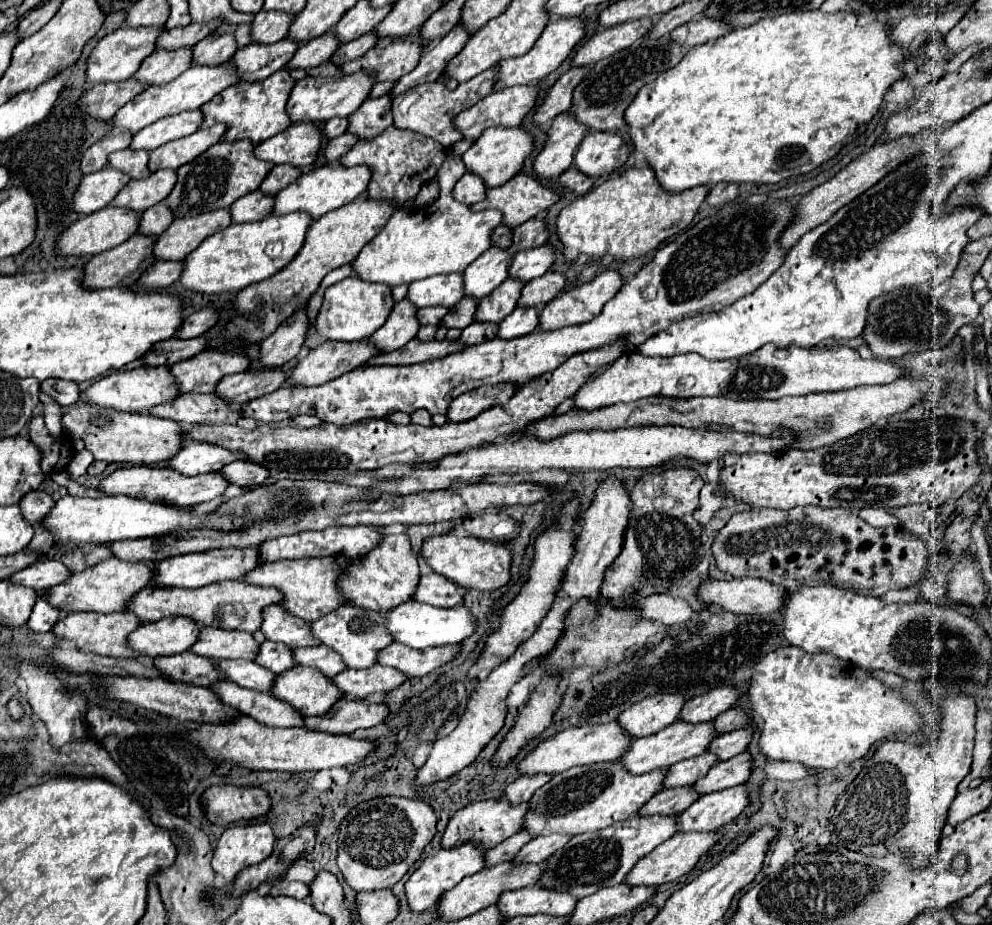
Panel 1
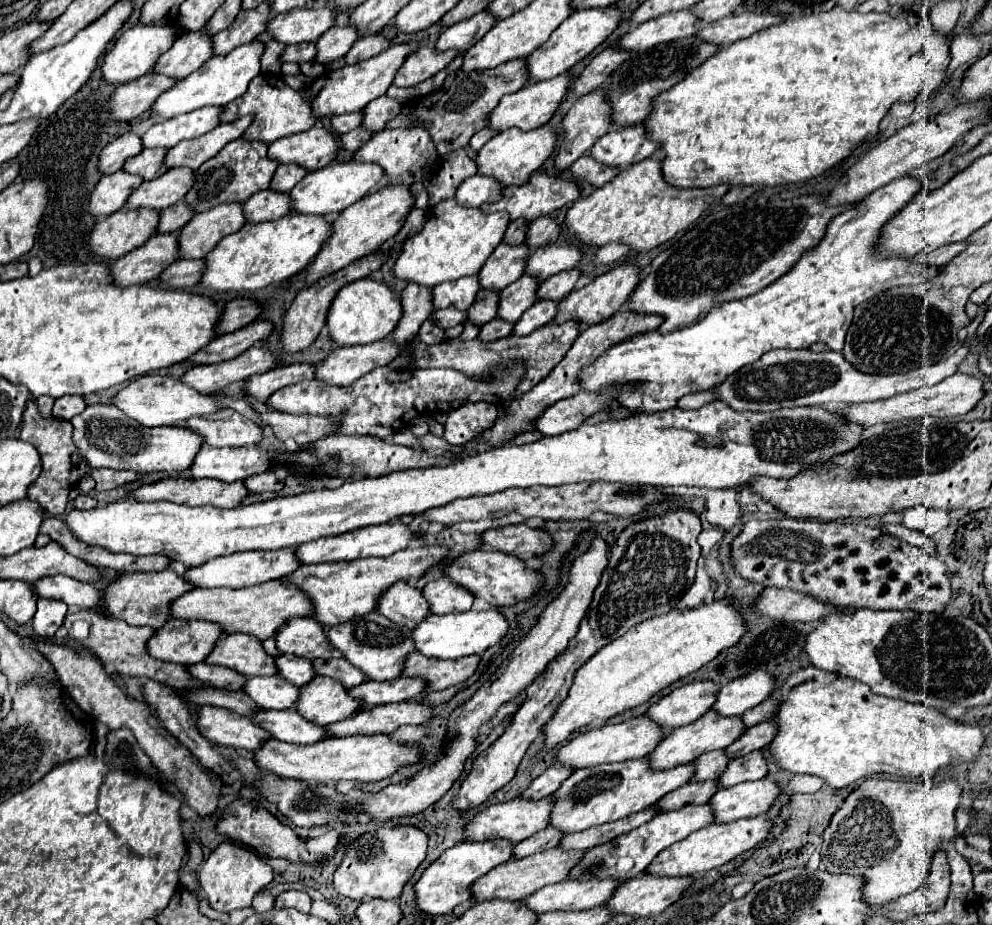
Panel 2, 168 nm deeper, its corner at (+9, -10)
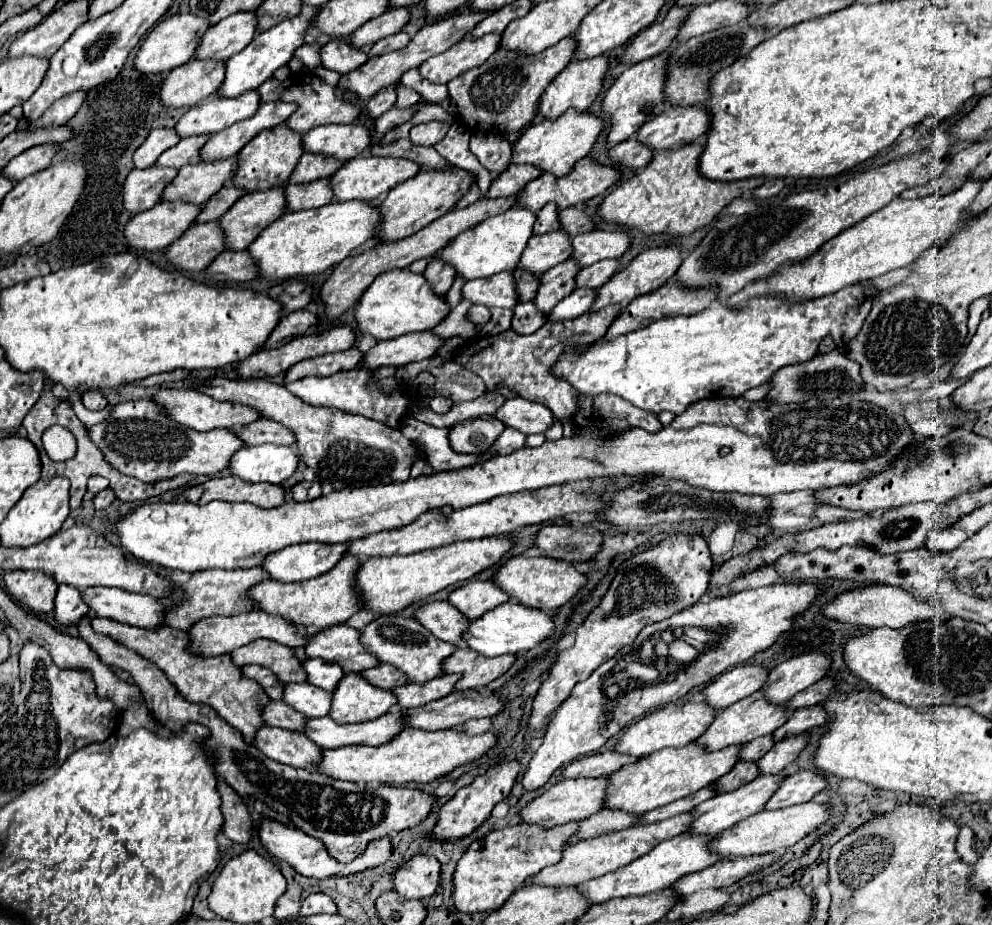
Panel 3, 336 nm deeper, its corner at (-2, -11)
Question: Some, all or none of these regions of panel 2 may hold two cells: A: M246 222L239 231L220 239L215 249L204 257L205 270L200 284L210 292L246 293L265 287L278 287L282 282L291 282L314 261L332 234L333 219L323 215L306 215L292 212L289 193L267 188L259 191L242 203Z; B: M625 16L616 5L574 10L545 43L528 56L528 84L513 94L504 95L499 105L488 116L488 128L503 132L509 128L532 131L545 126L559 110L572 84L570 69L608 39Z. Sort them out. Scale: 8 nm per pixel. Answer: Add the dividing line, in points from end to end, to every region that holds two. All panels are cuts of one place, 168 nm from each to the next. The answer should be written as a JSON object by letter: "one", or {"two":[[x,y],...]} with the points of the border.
{"A":{"two":[[292,213],[260,222],[246,222]]},"B":{"two":[[568,71],[561,72],[550,78],[528,83]]}}

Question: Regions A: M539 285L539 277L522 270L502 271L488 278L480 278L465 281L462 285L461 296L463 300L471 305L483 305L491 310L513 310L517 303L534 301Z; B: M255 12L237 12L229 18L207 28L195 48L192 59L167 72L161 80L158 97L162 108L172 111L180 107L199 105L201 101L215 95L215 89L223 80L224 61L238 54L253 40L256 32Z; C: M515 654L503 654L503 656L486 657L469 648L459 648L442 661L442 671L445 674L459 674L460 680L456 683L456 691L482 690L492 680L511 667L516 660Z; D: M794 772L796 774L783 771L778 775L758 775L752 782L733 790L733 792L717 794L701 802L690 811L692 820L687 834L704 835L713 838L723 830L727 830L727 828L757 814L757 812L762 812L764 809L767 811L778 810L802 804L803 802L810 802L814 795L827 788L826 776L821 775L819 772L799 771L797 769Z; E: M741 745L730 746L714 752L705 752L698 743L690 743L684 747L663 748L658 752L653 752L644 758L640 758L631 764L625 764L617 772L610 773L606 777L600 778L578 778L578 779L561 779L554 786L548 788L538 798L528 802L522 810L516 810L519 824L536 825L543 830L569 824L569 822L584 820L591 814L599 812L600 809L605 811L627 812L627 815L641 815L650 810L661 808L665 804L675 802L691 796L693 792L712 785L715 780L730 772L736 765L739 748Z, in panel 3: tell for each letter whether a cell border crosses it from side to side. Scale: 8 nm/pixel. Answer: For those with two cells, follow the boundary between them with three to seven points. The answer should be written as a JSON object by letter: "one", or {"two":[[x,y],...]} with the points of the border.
{"A":{"two":[[515,272],[514,291],[517,302]]},"B":{"two":[[192,59],[209,58],[223,62]]},"C":"one","D":{"two":[[787,773],[770,793],[763,805],[765,808]]},"E":{"two":[[605,777],[604,795],[599,806],[601,808]]}}

